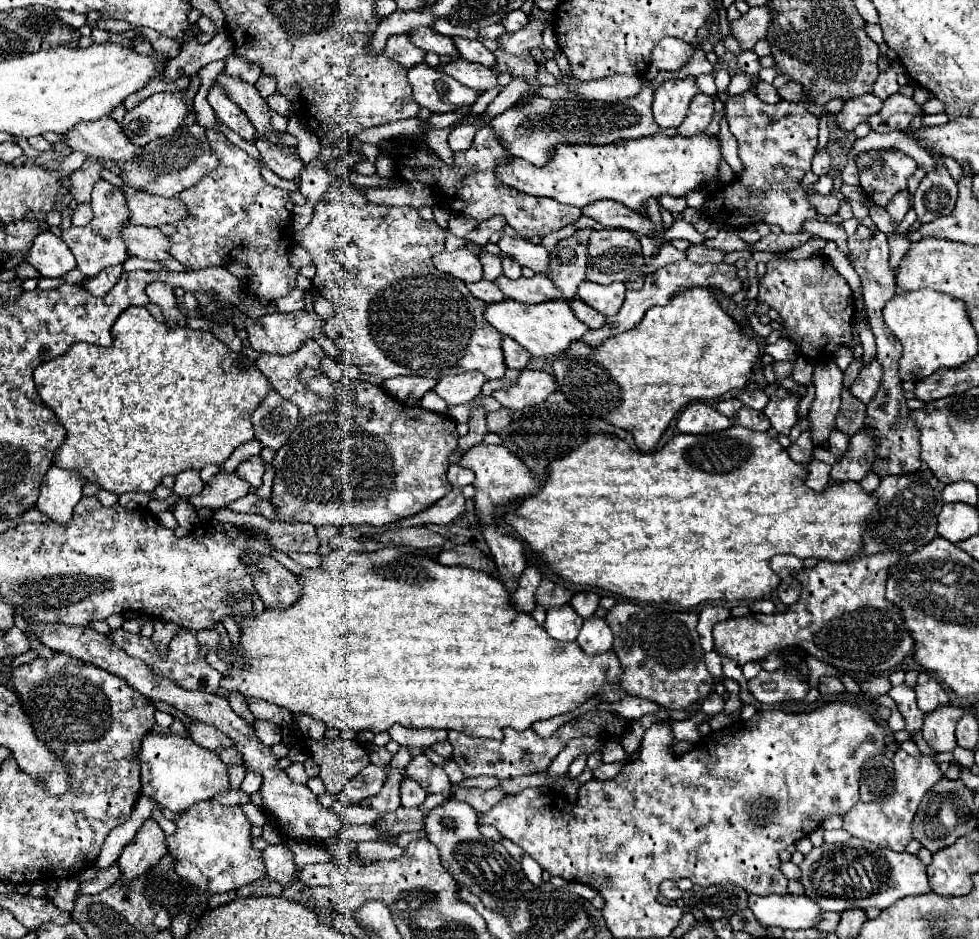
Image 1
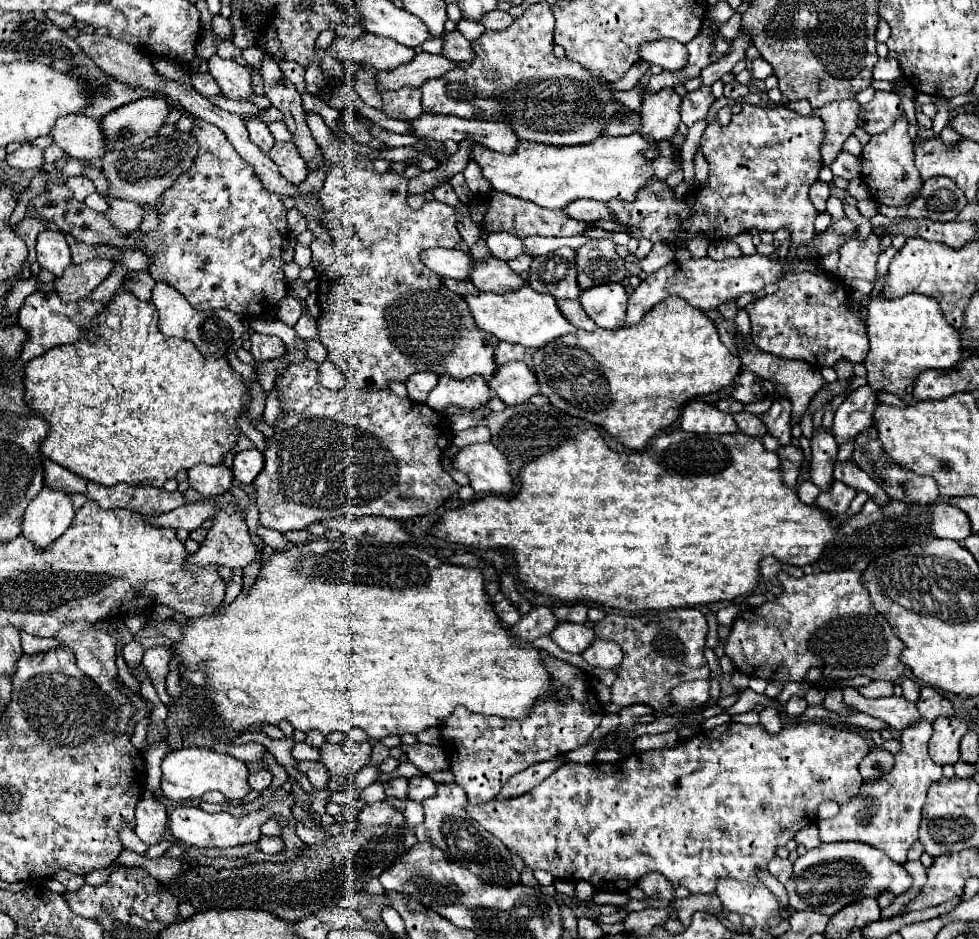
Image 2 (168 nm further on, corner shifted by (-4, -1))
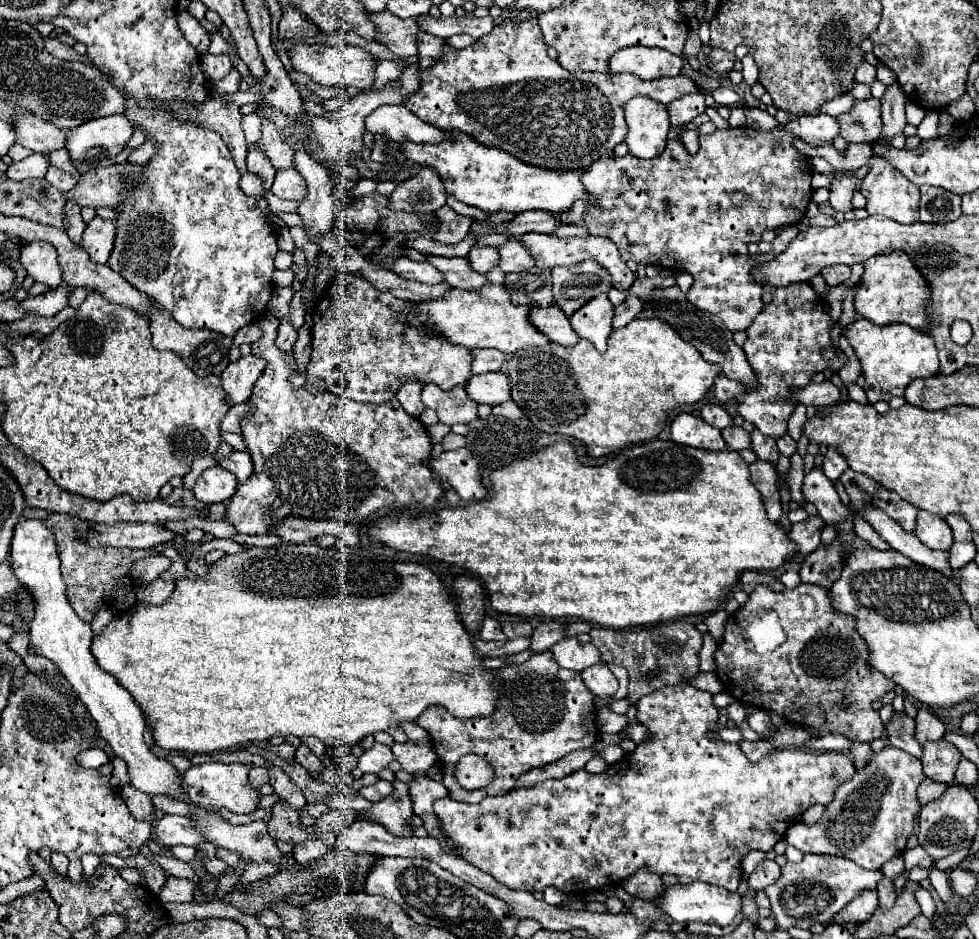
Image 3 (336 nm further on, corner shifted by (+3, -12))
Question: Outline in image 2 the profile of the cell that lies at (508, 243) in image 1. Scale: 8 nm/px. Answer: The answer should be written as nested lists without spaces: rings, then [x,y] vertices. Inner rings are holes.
[[[491,233],[487,237],[487,249],[495,259],[503,261],[511,261],[525,251],[521,239],[511,233]]]

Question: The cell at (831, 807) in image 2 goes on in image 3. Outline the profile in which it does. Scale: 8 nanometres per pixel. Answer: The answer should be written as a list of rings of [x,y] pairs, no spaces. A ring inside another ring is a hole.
[[[812,806],[810,810],[806,810],[806,814],[802,814],[802,822],[806,826],[814,826],[824,814],[824,806]]]

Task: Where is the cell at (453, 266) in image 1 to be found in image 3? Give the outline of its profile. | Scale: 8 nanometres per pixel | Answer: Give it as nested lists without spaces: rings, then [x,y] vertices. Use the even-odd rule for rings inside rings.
[[[400,258],[400,262],[394,264],[394,272],[408,280],[424,282],[424,284],[440,284],[444,282],[444,276],[438,274],[438,270],[430,262],[414,262],[410,258]]]

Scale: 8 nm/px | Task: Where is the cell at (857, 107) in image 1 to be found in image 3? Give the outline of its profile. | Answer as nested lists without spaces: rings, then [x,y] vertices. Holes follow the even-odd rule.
[[[818,114],[818,116],[798,116],[796,120],[788,122],[786,128],[802,138],[810,146],[824,146],[830,144],[838,134],[840,134],[840,124],[836,118],[828,114]]]

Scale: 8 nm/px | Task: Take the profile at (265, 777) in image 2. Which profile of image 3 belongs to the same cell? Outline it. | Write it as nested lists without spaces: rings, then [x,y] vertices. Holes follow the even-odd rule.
[[[266,766],[252,768],[252,770],[250,770],[250,774],[248,774],[248,780],[250,780],[250,786],[252,786],[254,790],[260,790],[260,786],[268,782],[268,776],[266,776]]]

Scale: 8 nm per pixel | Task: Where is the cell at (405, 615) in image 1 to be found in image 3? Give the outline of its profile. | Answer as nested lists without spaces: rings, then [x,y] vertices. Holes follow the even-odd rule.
[[[280,544],[280,546],[272,546],[272,548],[248,548],[244,550],[242,554],[226,554],[222,556],[218,562],[214,562],[210,566],[210,572],[206,578],[196,578],[194,582],[188,580],[188,578],[182,578],[178,580],[176,584],[176,590],[174,594],[162,604],[162,606],[146,606],[146,604],[138,604],[134,606],[134,612],[132,616],[116,616],[108,626],[106,630],[100,634],[100,636],[94,636],[94,642],[92,642],[92,654],[98,662],[98,666],[106,672],[110,672],[136,700],[136,704],[142,708],[152,732],[154,732],[154,740],[160,748],[164,750],[174,750],[174,752],[186,752],[186,754],[210,754],[210,752],[218,752],[218,750],[226,750],[226,748],[232,748],[232,746],[238,746],[238,744],[244,744],[244,742],[254,742],[254,740],[268,740],[272,736],[298,736],[298,738],[306,738],[306,736],[316,736],[320,738],[326,746],[356,746],[362,738],[370,736],[370,734],[376,734],[376,732],[382,732],[382,730],[388,730],[388,728],[396,728],[400,726],[402,722],[416,722],[418,716],[430,708],[430,706],[442,706],[446,708],[452,716],[456,718],[482,718],[482,716],[492,716],[496,712],[496,704],[498,704],[498,698],[500,698],[500,688],[498,686],[500,682],[496,680],[496,670],[490,670],[484,666],[484,658],[480,658],[480,654],[476,652],[474,648],[474,640],[470,636],[470,632],[466,630],[466,626],[462,624],[462,618],[460,618],[460,612],[458,612],[458,602],[452,602],[450,594],[446,592],[444,584],[440,582],[440,578],[426,566],[422,564],[416,564],[416,562],[376,562],[376,560],[352,560],[352,556],[348,554],[342,554],[334,548],[320,548],[316,544]]]

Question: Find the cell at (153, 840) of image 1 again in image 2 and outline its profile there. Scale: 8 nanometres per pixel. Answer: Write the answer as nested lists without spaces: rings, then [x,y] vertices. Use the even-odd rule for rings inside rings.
[[[145,789],[141,799],[137,801],[135,819],[135,833],[139,835],[139,839],[145,839],[147,845],[155,845],[163,839],[167,827],[167,809],[157,795]]]

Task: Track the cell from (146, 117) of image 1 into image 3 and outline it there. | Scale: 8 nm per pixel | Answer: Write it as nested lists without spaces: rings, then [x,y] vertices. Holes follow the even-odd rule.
[[[112,114],[112,116],[104,116],[104,118],[92,120],[92,122],[86,122],[84,126],[78,126],[78,130],[72,130],[68,134],[66,148],[70,152],[72,162],[84,174],[86,170],[92,170],[92,168],[112,166],[116,162],[116,154],[120,154],[122,148],[126,148],[128,140],[132,138],[132,132],[134,132],[134,126],[124,114]]]

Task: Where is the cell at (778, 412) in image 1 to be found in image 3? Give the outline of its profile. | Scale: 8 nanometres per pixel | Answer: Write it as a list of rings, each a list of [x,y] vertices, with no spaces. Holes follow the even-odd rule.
[[[754,428],[752,432],[752,450],[756,452],[756,456],[760,460],[768,460],[768,462],[778,462],[778,446],[776,446],[776,440],[772,436],[766,436],[762,434],[760,430]]]

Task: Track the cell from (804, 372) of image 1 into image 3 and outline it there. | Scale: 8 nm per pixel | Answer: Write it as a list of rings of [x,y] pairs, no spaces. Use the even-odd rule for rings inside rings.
[[[794,454],[790,458],[791,467],[788,471],[788,485],[790,488],[791,499],[803,506],[806,500],[802,494],[802,484],[805,476],[804,458],[800,454]]]

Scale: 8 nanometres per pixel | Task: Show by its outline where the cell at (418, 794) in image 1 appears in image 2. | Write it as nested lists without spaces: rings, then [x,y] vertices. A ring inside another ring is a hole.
[[[393,777],[385,785],[385,793],[393,795],[393,797],[399,797],[399,799],[405,799],[407,789],[409,789],[409,779],[405,779],[405,777]]]

